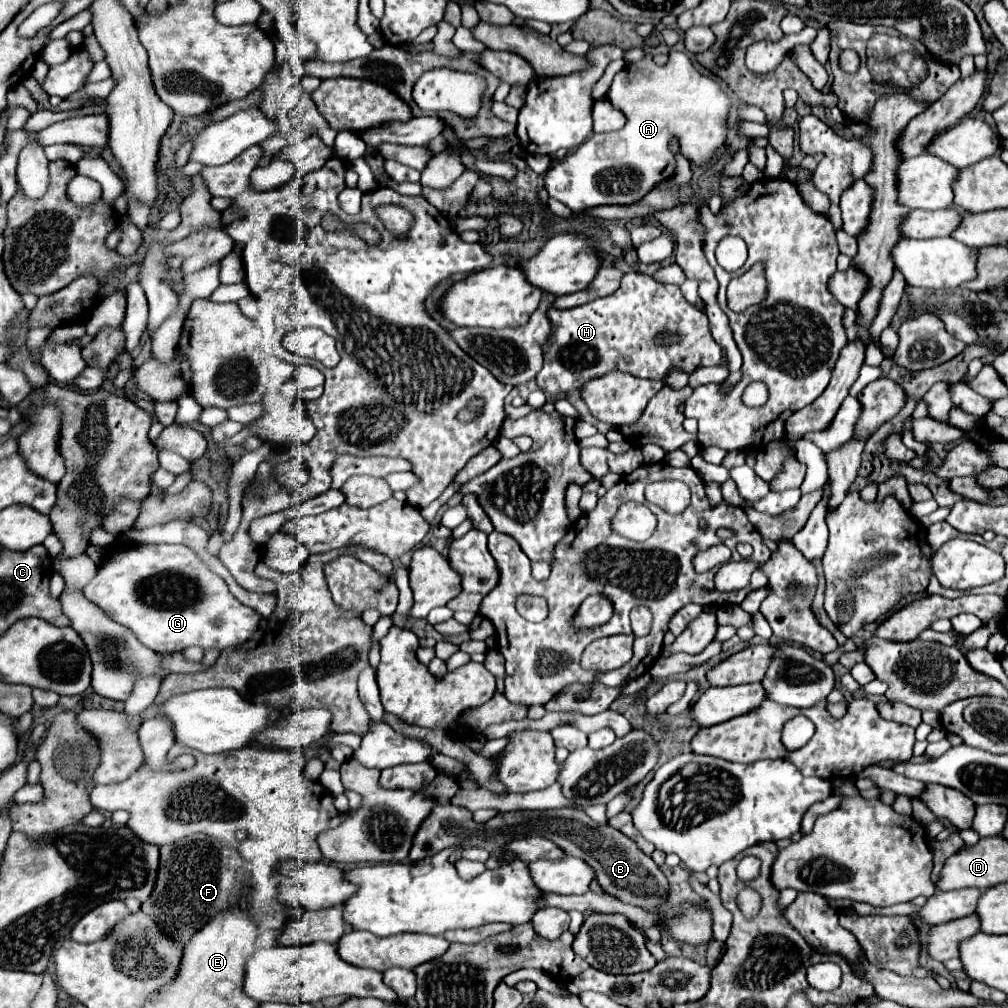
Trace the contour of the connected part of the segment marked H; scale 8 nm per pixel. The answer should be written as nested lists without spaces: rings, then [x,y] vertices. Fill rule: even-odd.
[[[636,271],[624,273],[622,285],[616,293],[602,297],[602,299],[596,299],[592,303],[574,307],[574,309],[566,309],[566,311],[550,309],[546,315],[548,315],[548,321],[552,325],[552,331],[542,345],[544,367],[536,375],[536,381],[538,381],[538,387],[542,391],[548,391],[552,395],[566,393],[570,389],[578,389],[588,379],[602,375],[604,371],[610,371],[610,369],[628,371],[628,373],[642,377],[642,379],[664,379],[670,367],[680,367],[686,373],[692,373],[698,367],[718,365],[722,359],[722,349],[718,347],[718,343],[710,335],[708,317],[702,311],[694,309],[682,297],[678,285],[660,285],[646,273],[636,273]],[[660,333],[672,333],[676,337],[676,341],[658,345],[656,337]],[[554,347],[558,347],[556,357],[552,355]]]

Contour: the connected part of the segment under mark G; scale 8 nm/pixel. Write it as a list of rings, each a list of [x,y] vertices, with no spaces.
[[[124,545],[98,567],[94,579],[84,587],[84,595],[88,601],[96,603],[112,619],[116,619],[116,623],[132,629],[146,647],[158,653],[184,651],[190,645],[200,645],[204,651],[212,647],[236,647],[246,643],[262,621],[262,615],[246,605],[240,605],[228,591],[224,579],[212,573],[196,551],[186,545]]]

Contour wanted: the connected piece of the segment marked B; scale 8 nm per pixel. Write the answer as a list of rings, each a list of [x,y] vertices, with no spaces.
[[[438,805],[432,815],[422,823],[420,831],[414,837],[412,849],[408,859],[412,863],[432,857],[448,847],[458,847],[460,851],[468,847],[480,847],[488,853],[502,851],[508,843],[514,839],[524,839],[530,835],[540,835],[546,839],[552,839],[560,849],[564,849],[568,855],[584,859],[594,873],[600,885],[610,893],[616,895],[620,901],[646,907],[648,911],[658,911],[660,905],[666,901],[668,895],[668,881],[660,867],[652,861],[652,857],[644,855],[636,843],[632,845],[632,839],[622,835],[610,825],[594,823],[586,813],[576,809],[548,809],[548,811],[508,811],[500,813],[494,819],[486,823],[476,823],[472,819],[472,813],[464,807],[456,805]]]

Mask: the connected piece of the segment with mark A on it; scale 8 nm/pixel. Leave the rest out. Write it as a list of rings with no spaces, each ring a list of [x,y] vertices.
[[[670,49],[668,63],[656,65],[652,61],[652,55],[646,55],[642,61],[628,65],[622,69],[608,91],[608,101],[620,109],[626,115],[626,125],[620,131],[614,133],[594,133],[584,145],[580,145],[574,153],[570,153],[566,159],[556,161],[546,177],[544,187],[548,191],[548,197],[558,199],[566,207],[570,207],[574,213],[580,213],[588,207],[596,205],[630,205],[642,199],[652,187],[656,187],[660,181],[666,181],[674,173],[674,155],[668,151],[670,137],[680,139],[680,151],[682,155],[692,163],[706,163],[718,147],[724,145],[726,137],[726,115],[730,109],[730,97],[720,89],[718,81],[712,77],[704,77],[696,71],[690,57],[682,51]]]

